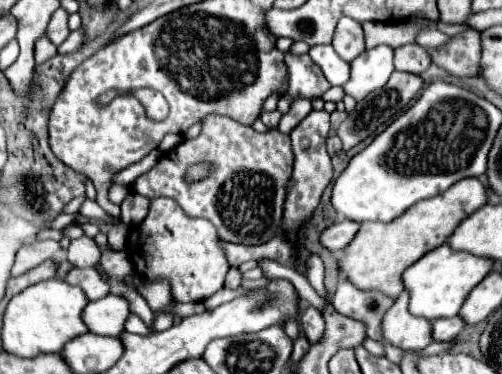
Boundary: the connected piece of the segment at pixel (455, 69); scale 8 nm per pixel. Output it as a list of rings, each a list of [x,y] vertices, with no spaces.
[[[466,30],[464,34],[450,40],[450,44],[440,50],[428,50],[432,60],[446,68],[454,76],[474,76],[478,74],[480,66],[480,32]]]

